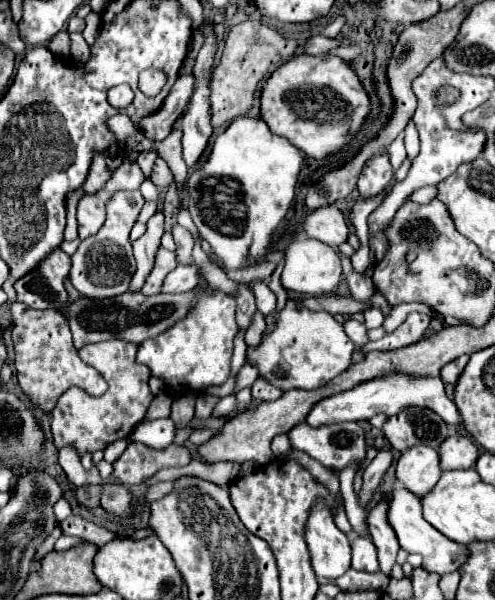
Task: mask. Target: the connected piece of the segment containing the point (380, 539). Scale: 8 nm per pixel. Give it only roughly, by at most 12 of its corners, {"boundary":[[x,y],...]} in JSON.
{"boundary":[[391,492],[381,494],[367,518],[381,572],[395,564],[399,542],[387,526]]}

